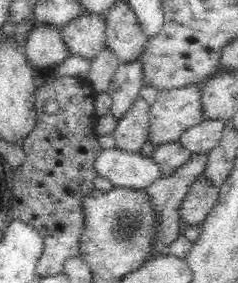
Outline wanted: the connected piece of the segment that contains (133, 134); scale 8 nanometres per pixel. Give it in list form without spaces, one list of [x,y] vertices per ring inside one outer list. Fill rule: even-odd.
[[[143,83],[134,105],[122,115],[113,131],[116,146],[130,152],[140,150],[149,137],[149,111],[157,101],[161,89],[150,83]]]

